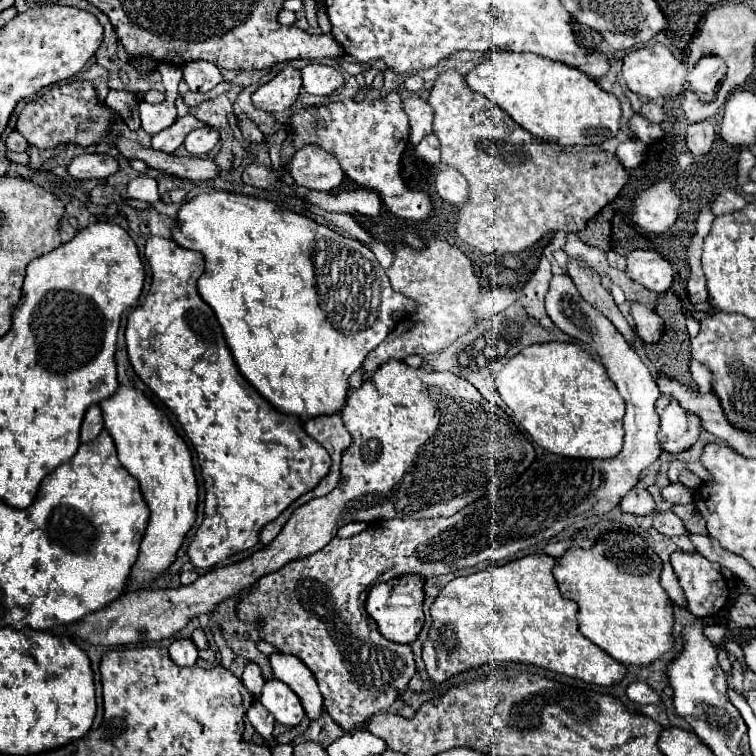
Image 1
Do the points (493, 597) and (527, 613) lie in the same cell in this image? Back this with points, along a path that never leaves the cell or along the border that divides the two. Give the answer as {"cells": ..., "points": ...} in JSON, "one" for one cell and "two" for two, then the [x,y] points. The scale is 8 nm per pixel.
{"cells":"one","points":[[510,612]]}

